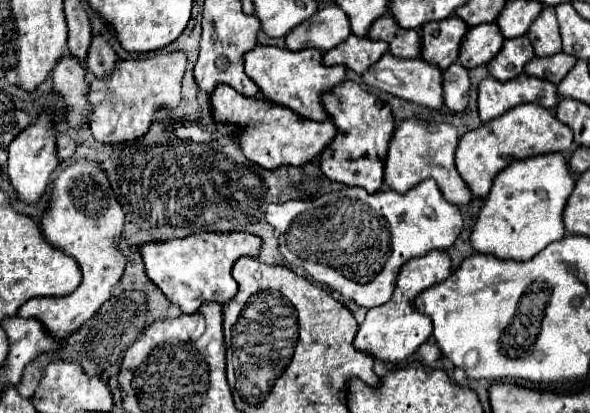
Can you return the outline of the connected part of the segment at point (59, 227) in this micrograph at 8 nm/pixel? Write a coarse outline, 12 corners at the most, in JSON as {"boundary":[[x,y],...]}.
{"boundary":[[78,161],[54,181],[42,233],[82,283],[16,315],[62,341],[120,281],[124,213],[106,173]]}

